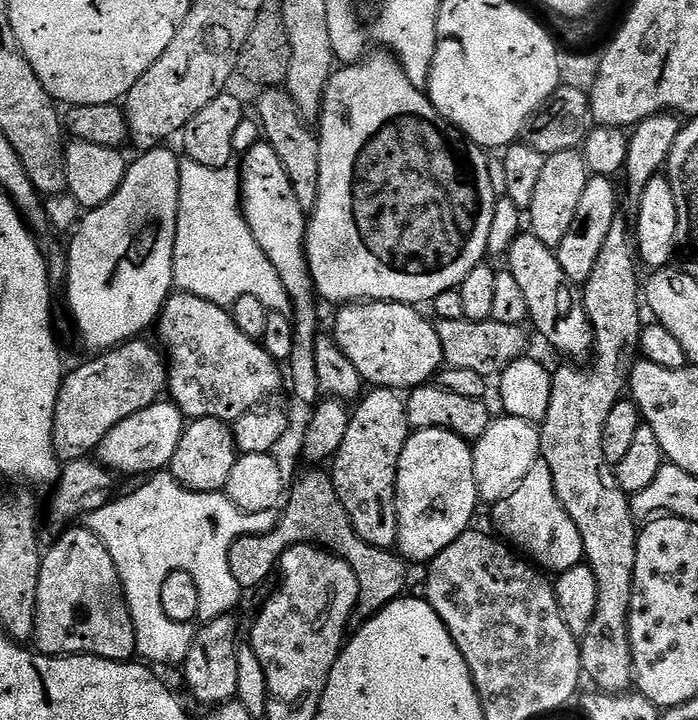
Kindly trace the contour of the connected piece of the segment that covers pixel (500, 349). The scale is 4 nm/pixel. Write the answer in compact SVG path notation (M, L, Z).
M441 320L436 333L442 342L444 364L449 369L474 370L485 378L503 372L510 362L521 359L524 352L524 331L518 324L498 324L495 320Z

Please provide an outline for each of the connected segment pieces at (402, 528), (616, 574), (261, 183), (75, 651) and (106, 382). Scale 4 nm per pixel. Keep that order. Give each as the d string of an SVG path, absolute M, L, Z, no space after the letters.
M422 428L413 431L398 458L396 467L396 522L398 536L396 548L405 561L424 560L430 562L450 542L454 542L464 532L469 531L472 515L480 495L474 482L474 458L472 444L445 428Z
M620 218L613 219L608 225L606 240L590 278L582 286L582 307L592 324L594 351L591 353L589 368L560 368L552 372L550 406L546 410L540 430L540 454L542 462L550 466L550 478L554 480L554 490L558 502L570 514L578 534L582 534L584 560L594 574L596 583L596 609L590 626L580 640L580 666L585 677L593 680L601 692L627 693L633 687L632 651L628 637L628 610L632 583L634 582L634 558L636 557L637 521L632 514L629 493L624 492L616 481L613 465L606 462L602 454L602 430L610 410L625 395L630 365L637 359L640 346L640 288L636 285L638 256L634 251L634 236L630 224Z
M266 142L253 143L247 152L243 153L244 160L238 167L238 185L240 188L240 206L244 218L250 228L250 234L254 234L254 242L262 246L266 258L278 272L278 278L282 280L282 286L286 290L290 301L290 323L292 326L292 353L286 362L286 384L292 387L292 392L302 403L312 406L317 403L321 390L318 384L318 372L314 370L314 350L316 349L316 304L318 297L312 287L312 275L308 273L308 260L304 257L304 230L306 227L306 212L300 209L301 197L297 196L294 185L286 174L282 162L278 162L278 154Z
M72 526L64 532L52 544L52 549L43 553L40 561L40 577L36 590L36 628L34 631L34 648L37 653L46 656L97 656L103 660L131 661L136 656L136 639L134 638L134 626L128 613L128 607L124 601L124 591L120 589L118 570L98 537L87 526Z
M133 338L93 355L96 356L93 360L65 375L58 390L52 426L52 446L57 460L91 457L118 422L126 422L130 414L138 414L138 410L146 410L146 406L161 399L166 386L166 364L161 353L153 348L144 338Z

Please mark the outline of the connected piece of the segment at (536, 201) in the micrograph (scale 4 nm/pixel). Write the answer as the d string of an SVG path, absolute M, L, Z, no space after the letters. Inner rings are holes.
M579 151L559 152L553 156L545 156L542 174L538 174L538 182L534 186L534 198L526 210L526 224L531 235L538 238L547 248L555 250L566 238L566 230L570 230L570 222L574 222L574 214L578 210L578 202L582 202L582 190L586 190L586 182L590 173L583 155Z

